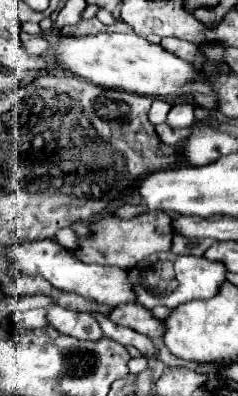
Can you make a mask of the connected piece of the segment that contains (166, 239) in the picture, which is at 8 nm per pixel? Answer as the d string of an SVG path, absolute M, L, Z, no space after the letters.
M145 212L131 220L117 220L117 218L105 216L101 220L95 220L91 226L95 234L89 238L81 238L81 248L73 252L85 264L117 266L123 270L131 270L139 260L145 260L147 256L155 252L167 252L171 250L171 244L173 244L171 218L165 212Z

